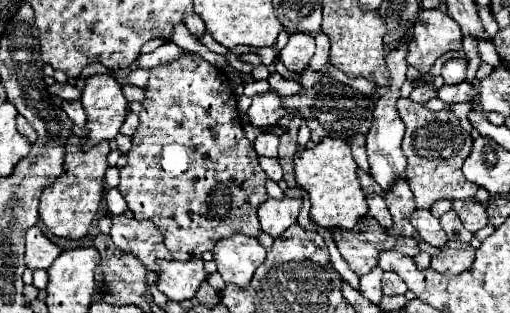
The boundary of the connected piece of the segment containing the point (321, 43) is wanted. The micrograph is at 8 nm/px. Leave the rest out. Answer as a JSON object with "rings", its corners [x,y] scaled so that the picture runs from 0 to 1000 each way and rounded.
{"rings":[[[624,102],[620,109],[620,173],[608,192],[608,217],[631,224],[631,211],[639,211],[643,198],[647,198],[647,134],[635,102]]]}

